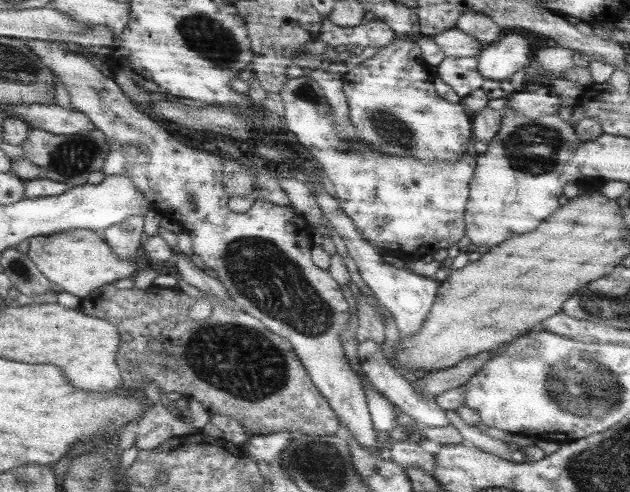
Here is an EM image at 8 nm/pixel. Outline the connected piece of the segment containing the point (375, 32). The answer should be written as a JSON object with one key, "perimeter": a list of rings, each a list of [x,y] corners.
{"perimeter":[[[365,17],[358,26],[345,31],[347,33],[343,39],[339,39],[339,43],[355,45],[355,47],[385,47],[396,38],[385,23],[371,17]]]}

